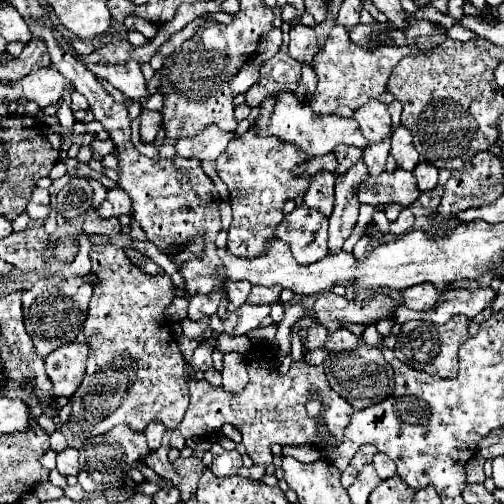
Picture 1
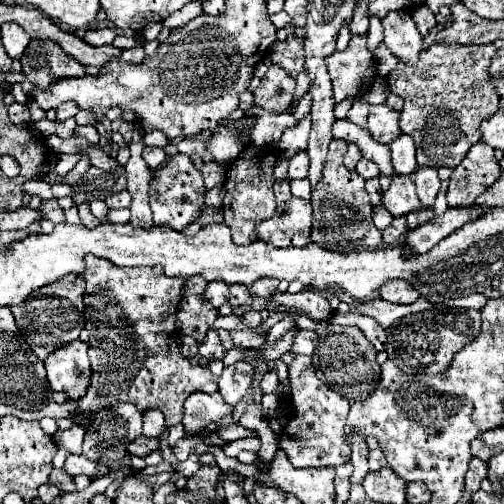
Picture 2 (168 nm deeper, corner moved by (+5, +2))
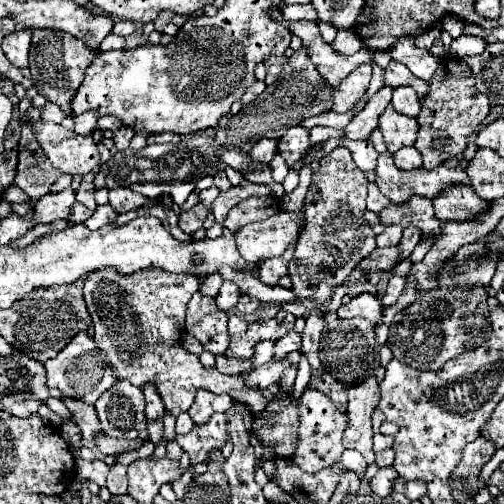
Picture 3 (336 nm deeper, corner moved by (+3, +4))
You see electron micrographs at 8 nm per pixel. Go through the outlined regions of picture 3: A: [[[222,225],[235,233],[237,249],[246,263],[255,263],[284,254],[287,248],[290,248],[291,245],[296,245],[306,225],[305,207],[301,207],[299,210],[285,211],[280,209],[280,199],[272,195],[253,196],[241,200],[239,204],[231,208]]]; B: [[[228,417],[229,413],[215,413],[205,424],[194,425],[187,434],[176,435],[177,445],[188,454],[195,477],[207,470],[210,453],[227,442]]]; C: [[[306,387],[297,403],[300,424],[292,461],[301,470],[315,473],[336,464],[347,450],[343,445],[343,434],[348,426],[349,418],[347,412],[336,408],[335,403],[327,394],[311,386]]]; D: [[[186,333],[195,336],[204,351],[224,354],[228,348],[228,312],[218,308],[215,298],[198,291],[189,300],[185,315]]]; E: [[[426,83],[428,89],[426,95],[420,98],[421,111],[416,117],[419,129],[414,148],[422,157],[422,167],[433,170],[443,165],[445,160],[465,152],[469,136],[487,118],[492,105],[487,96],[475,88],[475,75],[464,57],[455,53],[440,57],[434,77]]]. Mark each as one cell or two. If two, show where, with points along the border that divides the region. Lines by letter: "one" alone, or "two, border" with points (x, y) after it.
A: two, border (279, 209), (265, 219), (246, 223), (235, 233)
B: one
C: one
D: one
E: one

